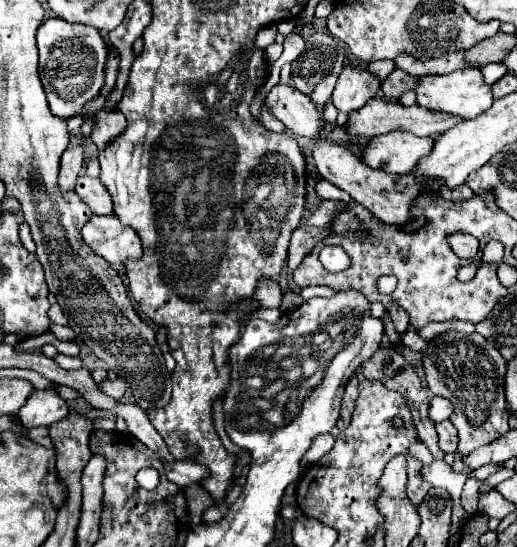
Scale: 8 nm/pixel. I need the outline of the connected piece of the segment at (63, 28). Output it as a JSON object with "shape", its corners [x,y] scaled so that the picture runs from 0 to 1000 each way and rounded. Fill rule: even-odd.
{"shape":[[[91,35],[72,53],[72,86],[75,86],[75,141],[91,170],[99,207],[118,218],[157,210],[164,188],[184,181],[195,170],[203,152],[203,112],[207,112],[207,79],[188,53],[168,46],[137,46],[122,35]]]}

